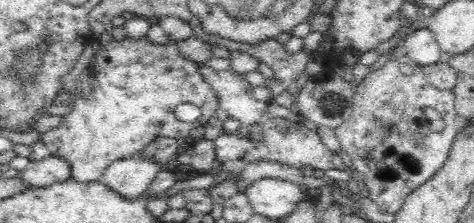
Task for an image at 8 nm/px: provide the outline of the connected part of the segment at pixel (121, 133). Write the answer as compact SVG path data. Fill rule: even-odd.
M126 35L123 40L114 40L100 46L91 56L86 69L90 73L90 89L86 93L73 91L70 100L69 114L61 115L61 122L41 132L40 142L43 143L45 153L59 156L69 161L71 177L81 182L101 180L105 167L117 160L142 152L158 137L185 139L190 136L191 130L200 128L215 114L217 101L211 87L203 80L193 62L185 59L180 52L178 42L167 40L166 44L155 44L146 35L143 38L130 38ZM179 104L193 104L201 110L201 116L196 122L181 122L175 114Z

